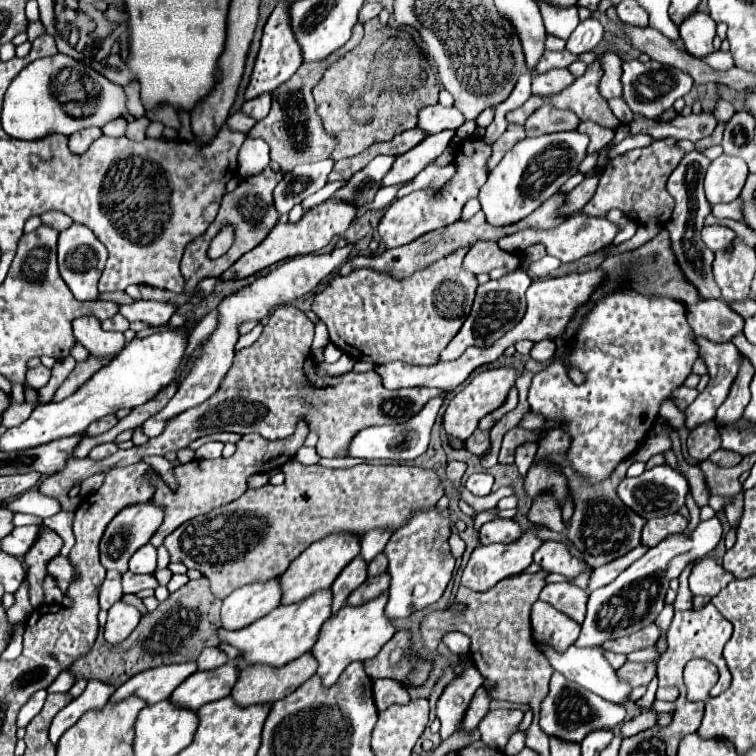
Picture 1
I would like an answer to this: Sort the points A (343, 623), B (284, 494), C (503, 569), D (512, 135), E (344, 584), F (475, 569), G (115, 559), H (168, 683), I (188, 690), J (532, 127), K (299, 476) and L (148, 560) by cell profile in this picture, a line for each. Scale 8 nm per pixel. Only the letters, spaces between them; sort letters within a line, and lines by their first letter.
A
B K
C F
D
E
G
H
I
J
L

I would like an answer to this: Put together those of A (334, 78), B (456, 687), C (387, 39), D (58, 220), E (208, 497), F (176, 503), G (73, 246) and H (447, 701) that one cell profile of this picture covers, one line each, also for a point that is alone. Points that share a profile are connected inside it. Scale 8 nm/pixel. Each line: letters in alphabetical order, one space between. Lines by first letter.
A C
B H
D
E F
G

